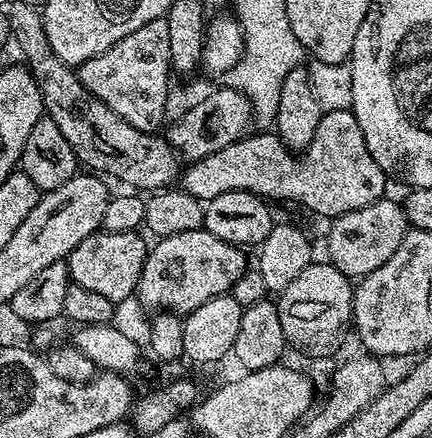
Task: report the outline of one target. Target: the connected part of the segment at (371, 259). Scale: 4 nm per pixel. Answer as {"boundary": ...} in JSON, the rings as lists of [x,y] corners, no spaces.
{"boundary":[[[390,198],[378,200],[369,206],[361,206],[361,210],[349,210],[349,214],[334,217],[330,224],[331,229],[327,232],[330,263],[348,278],[368,276],[370,272],[377,270],[377,266],[389,262],[397,246],[401,246],[401,238],[405,238],[409,227],[402,203],[398,199]]]}

